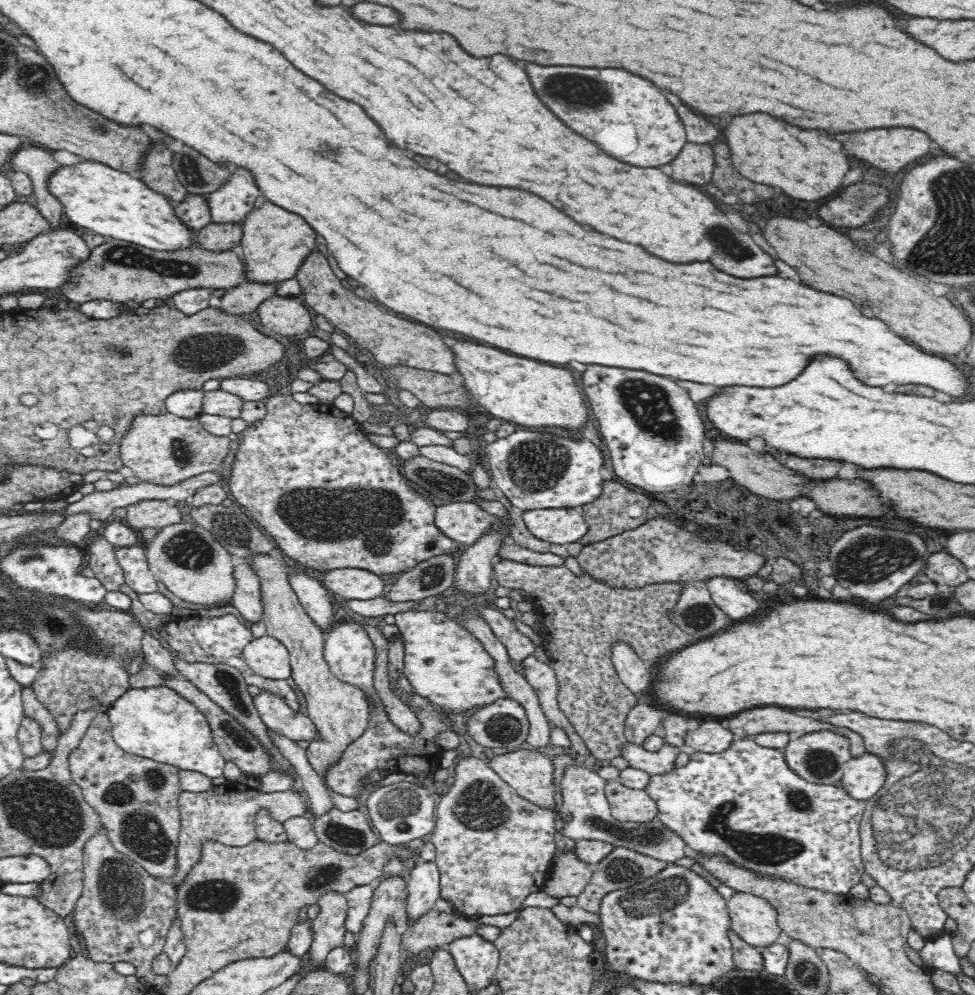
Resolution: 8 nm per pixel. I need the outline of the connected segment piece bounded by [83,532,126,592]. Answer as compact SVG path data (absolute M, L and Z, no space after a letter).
M101 532L93 533L93 536L92 542L87 542L83 546L87 556L86 564L92 568L96 575L95 579L106 588L107 592L121 592L121 587L126 584L126 578L120 562L116 559L117 548L108 543Z

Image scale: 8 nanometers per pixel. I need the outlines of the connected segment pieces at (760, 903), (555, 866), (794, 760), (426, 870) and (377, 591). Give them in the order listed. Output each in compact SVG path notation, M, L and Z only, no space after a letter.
M735 893L726 904L730 928L753 947L779 942L783 932L776 920L776 909L767 899L750 893Z
M574 850L557 853L547 874L543 890L554 898L578 896L583 893L592 876L593 867L580 861Z
M814 730L802 736L794 735L785 746L784 752L788 766L804 780L816 784L833 785L840 781L847 762L852 758L849 738L834 730Z
M435 861L419 862L412 868L407 881L407 911L412 924L434 908L440 898L440 871Z
M341 568L323 574L323 586L337 598L370 600L384 596L385 581L372 570Z

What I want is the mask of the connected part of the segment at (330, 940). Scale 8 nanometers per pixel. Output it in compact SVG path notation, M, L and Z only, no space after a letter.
M328 890L318 899L319 913L311 919L312 946L307 954L309 961L301 972L323 967L326 956L334 948L344 946L346 934L347 898L341 892Z

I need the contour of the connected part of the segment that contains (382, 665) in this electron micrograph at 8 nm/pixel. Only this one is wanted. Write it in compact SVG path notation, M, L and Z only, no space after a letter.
M359 619L359 622L367 630L370 641L372 641L376 650L376 670L373 678L373 687L377 693L378 700L382 702L382 707L384 707L388 719L394 723L394 726L398 727L404 734L417 735L421 731L420 719L390 689L390 680L388 679L390 645L382 635L382 632L378 631L379 621L371 622L368 619Z

